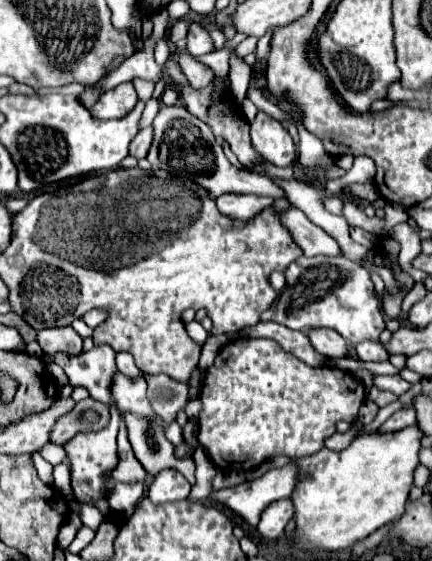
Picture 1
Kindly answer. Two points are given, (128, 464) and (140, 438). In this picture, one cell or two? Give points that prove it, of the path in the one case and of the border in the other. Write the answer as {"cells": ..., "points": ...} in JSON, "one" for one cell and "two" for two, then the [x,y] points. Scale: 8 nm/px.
{"cells":"two","points":[[123,421],[124,425],[126,425],[128,439],[133,452],[150,477]]}

